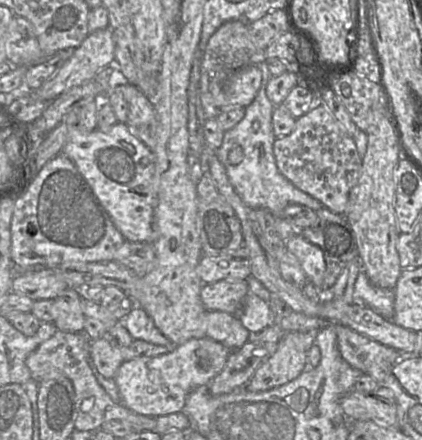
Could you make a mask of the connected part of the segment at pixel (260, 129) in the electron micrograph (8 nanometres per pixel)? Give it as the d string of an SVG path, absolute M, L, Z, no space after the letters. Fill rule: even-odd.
M266 61L258 65L262 72L261 86L253 102L245 108L243 119L232 129L225 131L222 145L217 149L217 156L224 166L229 181L242 201L251 209L268 209L274 215L282 215L289 205L298 204L317 211L322 203L295 187L279 171L273 153L276 137L272 128L272 113L275 105L267 98L266 86L272 77ZM235 147L243 150L243 160L238 165L229 161L229 153Z

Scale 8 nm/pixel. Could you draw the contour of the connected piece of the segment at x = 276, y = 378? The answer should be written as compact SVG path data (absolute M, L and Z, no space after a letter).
M318 331L285 333L276 352L256 370L244 388L251 392L262 392L297 378L306 370L307 355L315 344Z

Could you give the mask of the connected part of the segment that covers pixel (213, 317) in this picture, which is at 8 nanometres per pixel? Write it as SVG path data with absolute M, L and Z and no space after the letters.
M208 311L205 316L206 336L220 342L231 350L249 342L250 332L243 326L237 314Z

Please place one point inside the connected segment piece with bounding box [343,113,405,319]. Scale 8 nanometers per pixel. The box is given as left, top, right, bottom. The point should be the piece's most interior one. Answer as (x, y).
(371, 208)

